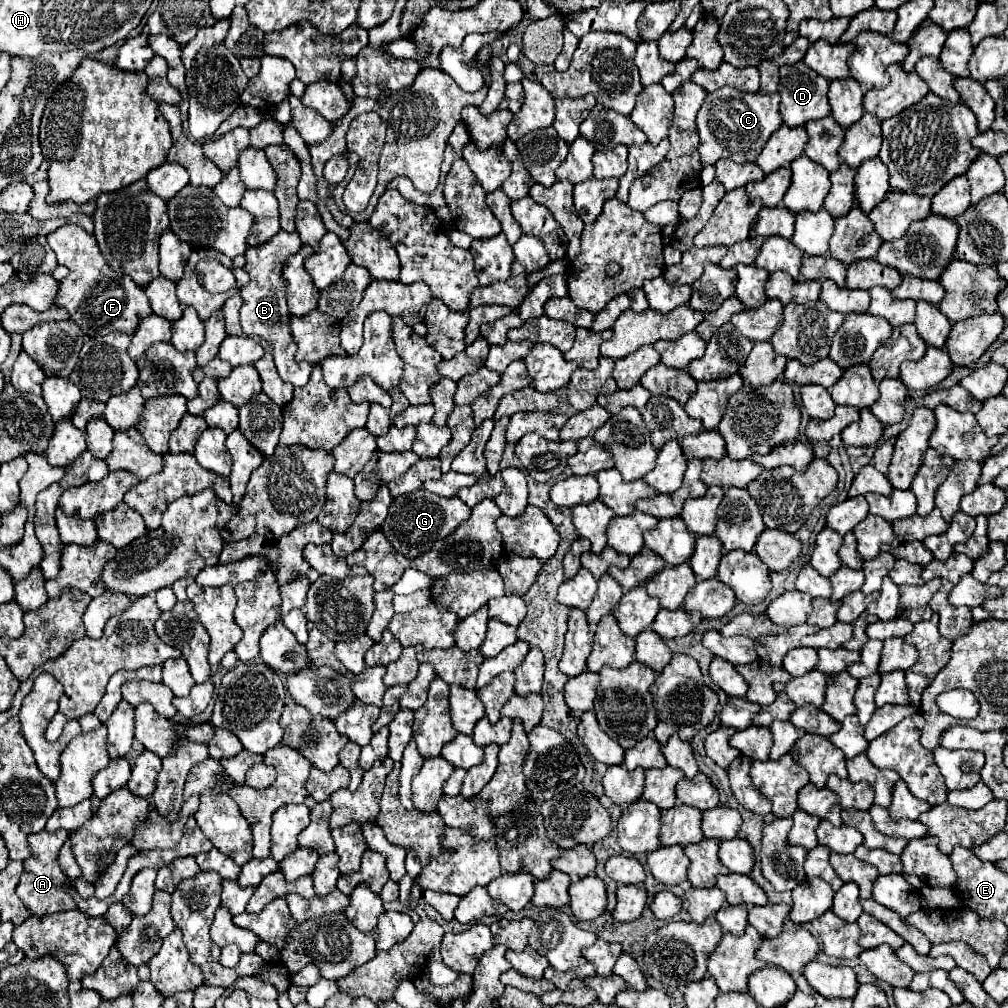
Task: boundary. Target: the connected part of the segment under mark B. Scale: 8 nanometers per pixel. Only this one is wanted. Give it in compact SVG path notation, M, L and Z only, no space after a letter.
M279 230L275 234L275 238L271 238L271 242L265 242L263 246L247 248L247 254L245 254L247 262L245 262L243 268L249 272L251 282L249 282L249 286L239 290L239 294L243 298L243 306L241 306L241 328L243 328L243 332L251 332L249 336L259 336L273 346L275 366L277 366L279 376L285 382L293 384L295 388L305 386L307 380L309 380L309 374L315 368L309 362L295 362L295 340L291 338L291 328L287 326L287 322L291 320L291 314L289 314L287 296L285 296L283 266L285 266L285 262L291 254L299 252L301 246L303 244L299 242L297 232Z

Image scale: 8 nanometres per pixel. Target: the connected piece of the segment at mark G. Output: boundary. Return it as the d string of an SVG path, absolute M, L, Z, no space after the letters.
M421 488L409 494L397 496L393 500L389 508L389 516L385 518L385 524L381 526L381 530L397 552L401 552L405 558L417 558L419 554L427 552L437 540L443 540L449 534L453 534L469 518L469 514L471 514L471 508L465 502L461 502L457 496L443 498Z

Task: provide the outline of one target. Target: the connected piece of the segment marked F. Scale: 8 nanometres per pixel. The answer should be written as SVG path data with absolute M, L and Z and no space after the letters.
M65 224L51 232L47 236L47 242L55 250L59 264L69 266L71 270L69 276L59 282L59 294L55 296L53 306L65 308L71 314L71 320L83 330L83 334L105 336L113 330L135 334L135 326L139 326L143 318L151 316L153 310L149 306L145 290L131 282L131 278L127 278L125 274L113 272L107 266L93 234L87 234L81 226Z

